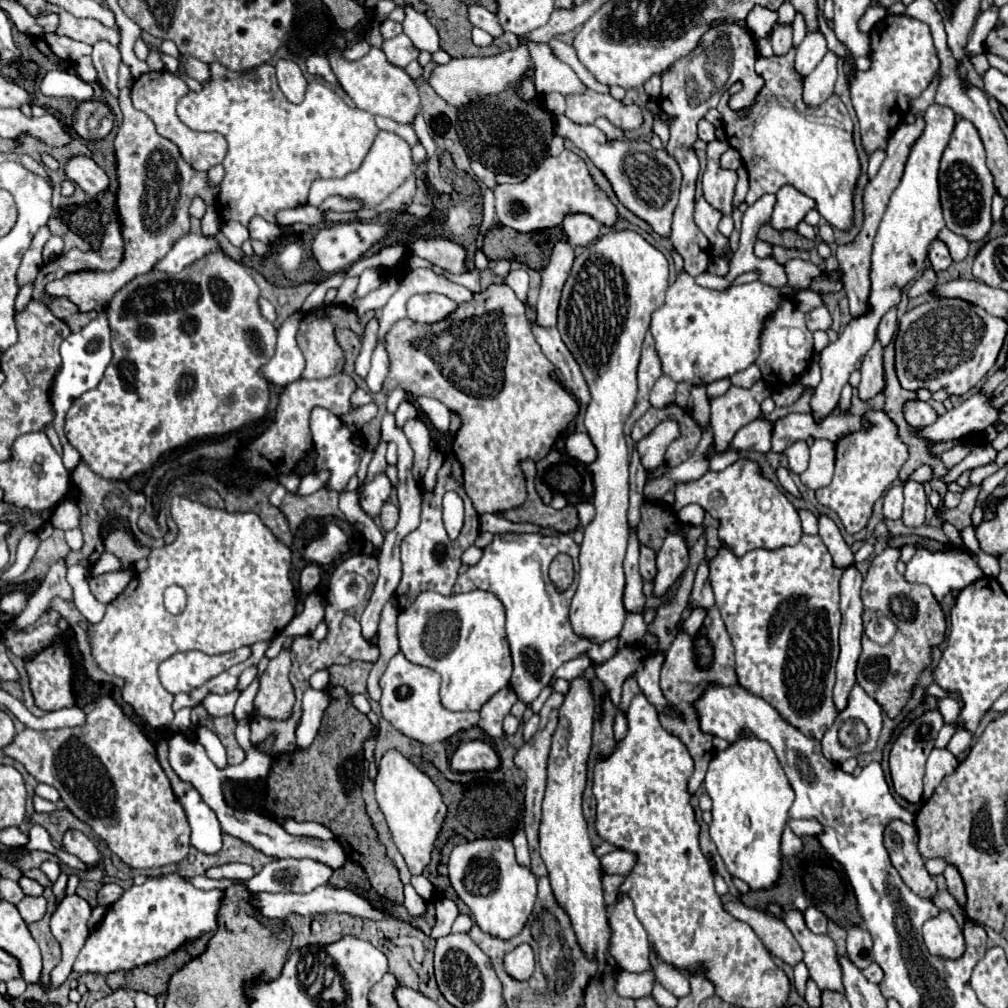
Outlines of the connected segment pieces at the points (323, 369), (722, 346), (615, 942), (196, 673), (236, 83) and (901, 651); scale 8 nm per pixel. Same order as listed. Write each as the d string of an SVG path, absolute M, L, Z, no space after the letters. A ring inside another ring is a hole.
M322 307L322 309L302 317L302 321L298 325L298 333L296 333L298 347L300 347L300 351L302 351L304 359L306 359L306 369L302 373L302 379L324 379L324 377L340 373L342 365L344 365L344 355L342 355L342 349L338 347L338 343L334 339L336 323L342 323L342 327L350 327L356 333L364 333L364 325L374 315L376 315L374 311L368 311L362 317L358 317L358 313L354 309L348 309L348 307L332 307L332 315L328 315L326 307ZM360 319L362 319L362 323L360 323Z
M688 273L678 275L674 285L670 285L666 291L664 307L652 313L652 323L650 323L650 333L654 335L656 351L662 361L662 371L670 375L674 381L686 381L690 385L708 385L712 381L732 377L734 373L744 371L758 357L758 347L760 347L758 339L764 319L772 311L776 311L782 295L794 297L794 291L790 287L782 287L782 289L768 287L760 281L748 285L734 285L726 291L712 291L696 285Z
M624 893L616 901L608 915L610 925L610 955L618 967L630 973L644 973L650 969L648 963L648 935L638 917L634 915L634 903Z
M248 647L222 653L222 655L206 655L200 651L176 653L170 659L160 663L158 675L160 675L160 683L164 685L164 689L176 695L180 691L188 691L188 687L196 689L204 685L208 679L220 675L232 665L246 661L248 657L250 657Z
M210 63L210 79L202 83L202 91L188 91L180 101L178 101L178 117L184 125L188 125L190 129L198 129L198 131L216 131L220 133L226 141L228 141L228 153L226 153L226 159L224 159L224 179L220 183L220 193L218 193L218 199L216 199L216 211L220 215L222 221L238 221L242 225L248 227L250 219L260 215L264 217L266 221L270 223L276 223L280 229L282 225L276 221L276 213L282 211L282 209L292 209L292 207L302 207L308 203L308 189L312 185L312 181L316 179L334 179L334 177L346 177L348 173L352 173L352 169L358 169L368 153L368 149L372 147L372 141L374 137L378 135L378 127L374 123L374 115L368 113L368 111L362 111L362 109L356 108L352 100L342 94L339 94L335 90L331 89L327 84L320 81L311 81L308 83L308 89L306 89L306 97L302 103L294 105L290 103L282 93L280 93L280 87L276 83L276 75L274 75L274 67L270 63L262 63L258 67L254 67L252 71L230 71L228 67L220 65L220 63Z
M886 547L880 555L872 557L868 573L862 583L864 623L868 623L874 613L884 613L886 617L892 619L898 631L888 645L878 645L864 635L862 653L860 653L858 669L856 669L858 685L882 705L888 717L896 717L902 711L920 671L930 663L930 647L942 643L946 633L944 613L938 601L934 599L930 587L908 583L896 571L898 559L900 559L900 549Z

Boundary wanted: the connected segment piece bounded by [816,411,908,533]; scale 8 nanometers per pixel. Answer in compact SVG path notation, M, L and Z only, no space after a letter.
M868 411L864 417L870 421L870 429L850 433L850 435L842 437L836 443L836 473L834 473L834 479L832 479L832 483L828 487L822 487L822 489L816 491L816 499L822 505L826 505L832 511L836 511L836 515L840 517L840 521L842 521L842 525L844 525L844 529L848 533L858 533L860 529L866 527L866 523L868 523L868 519L872 515L874 501L892 485L892 481L896 481L900 467L908 459L908 449L898 439L896 425L888 419L888 415L884 411Z

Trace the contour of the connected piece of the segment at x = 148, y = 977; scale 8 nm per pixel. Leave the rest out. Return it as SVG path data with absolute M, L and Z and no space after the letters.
M204 933L196 941L184 943L168 957L156 961L156 965L140 965L140 969L130 969L128 973L108 973L106 983L112 989L124 987L134 991L146 991L148 995L154 995L154 997L160 993L166 993L166 985L172 973L178 971L192 957L198 957L204 951L208 939L210 939L210 933Z

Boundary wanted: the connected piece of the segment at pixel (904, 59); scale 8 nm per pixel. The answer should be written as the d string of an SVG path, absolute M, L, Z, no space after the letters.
M886 15L870 33L870 69L856 71L850 79L850 97L860 121L860 139L868 155L886 149L890 135L904 121L904 89L912 89L912 99L930 85L940 63L932 43L930 27L906 15Z

